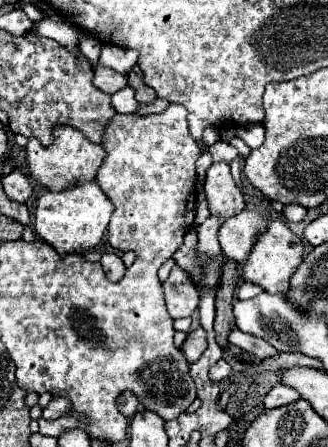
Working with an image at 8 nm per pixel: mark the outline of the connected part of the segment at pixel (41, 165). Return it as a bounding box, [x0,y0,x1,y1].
[26,127,106,191]

